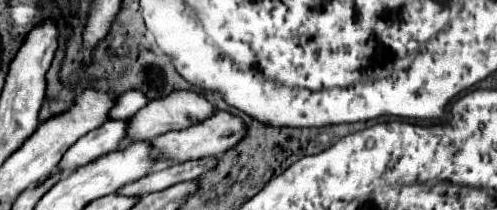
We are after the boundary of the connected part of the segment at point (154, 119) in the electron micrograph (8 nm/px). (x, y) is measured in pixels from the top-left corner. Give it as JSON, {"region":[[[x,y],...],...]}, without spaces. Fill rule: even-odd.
{"region":[[[179,90],[175,94],[169,94],[167,98],[159,98],[149,102],[145,108],[141,108],[129,122],[127,122],[127,140],[129,142],[149,142],[165,132],[171,130],[183,130],[195,122],[201,122],[203,118],[209,118],[213,114],[213,106],[197,92],[185,92]]]}

